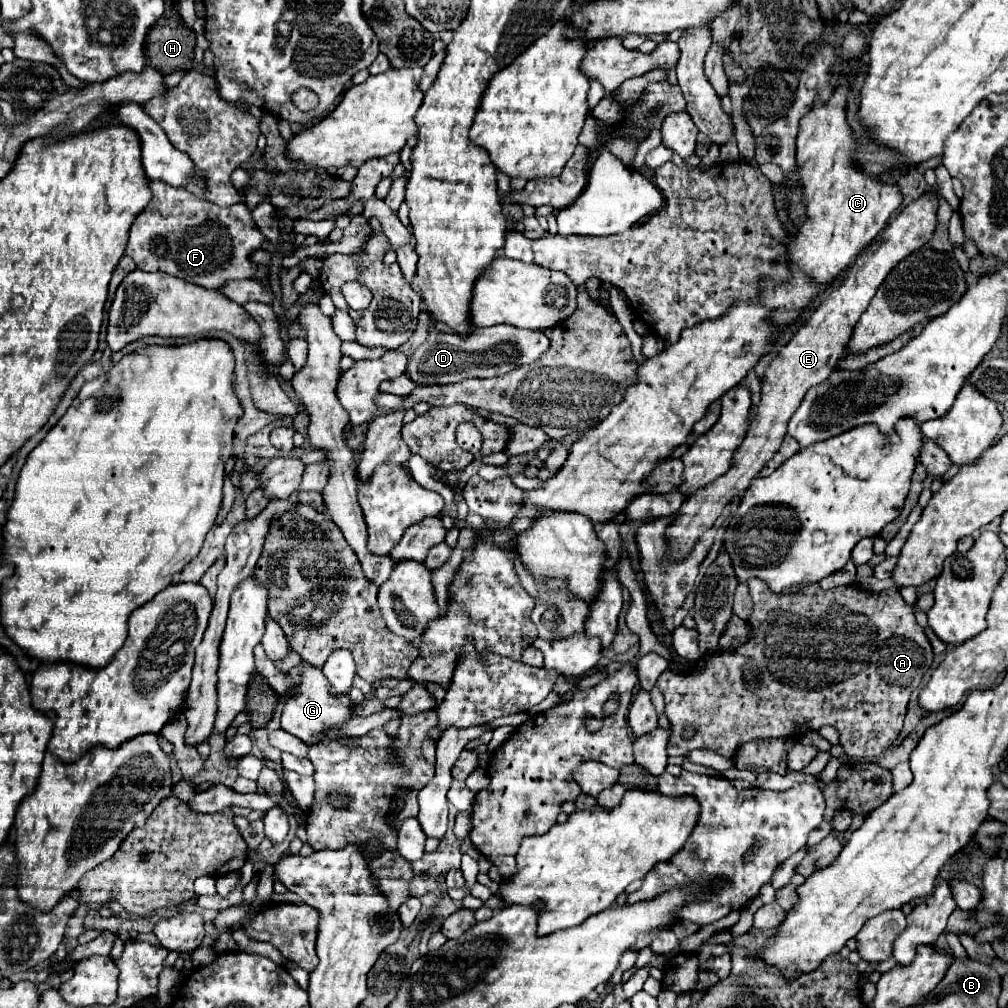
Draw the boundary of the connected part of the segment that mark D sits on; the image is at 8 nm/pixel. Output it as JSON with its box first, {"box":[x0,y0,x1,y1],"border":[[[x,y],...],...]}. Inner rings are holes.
{"box":[406,317,548,385],"border":[[[430,317],[428,339],[414,351],[408,361],[406,375],[416,385],[446,385],[458,383],[470,377],[496,377],[510,373],[514,367],[528,365],[540,357],[548,349],[548,337],[542,331],[530,329],[516,329],[512,325],[492,325],[474,329],[468,337],[460,335],[446,335],[440,333]]]}

